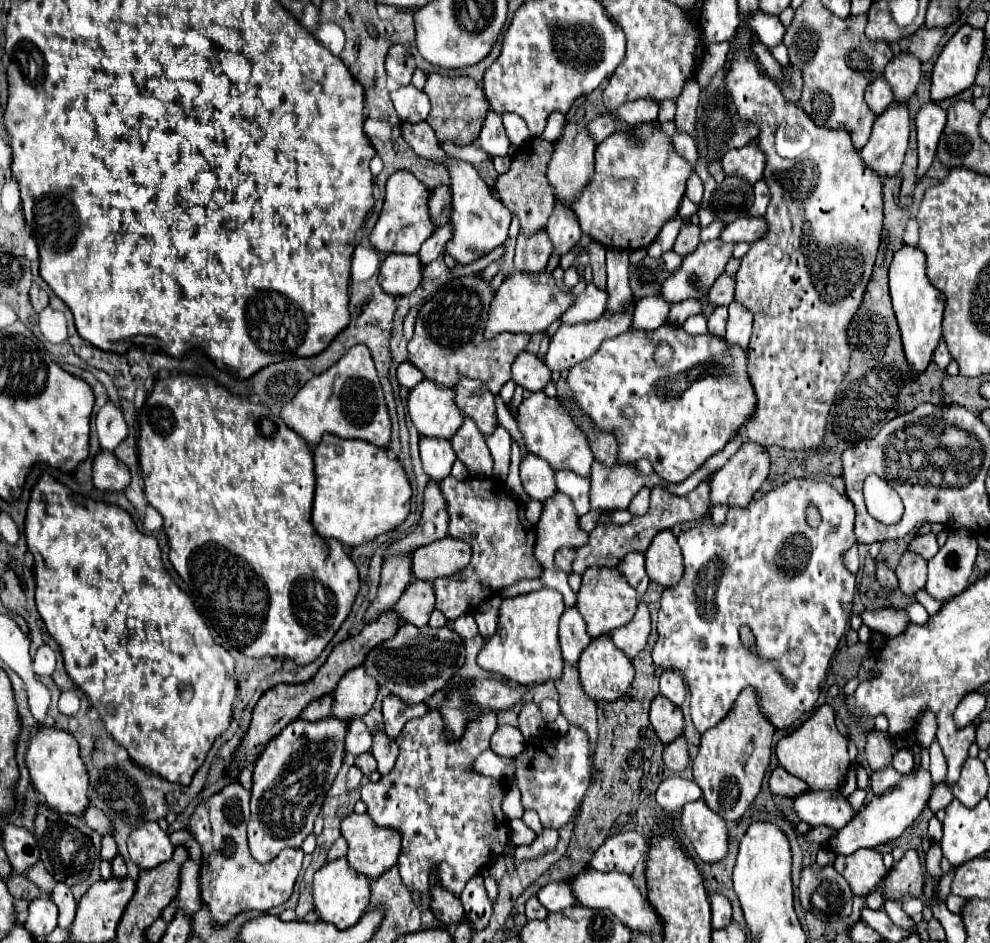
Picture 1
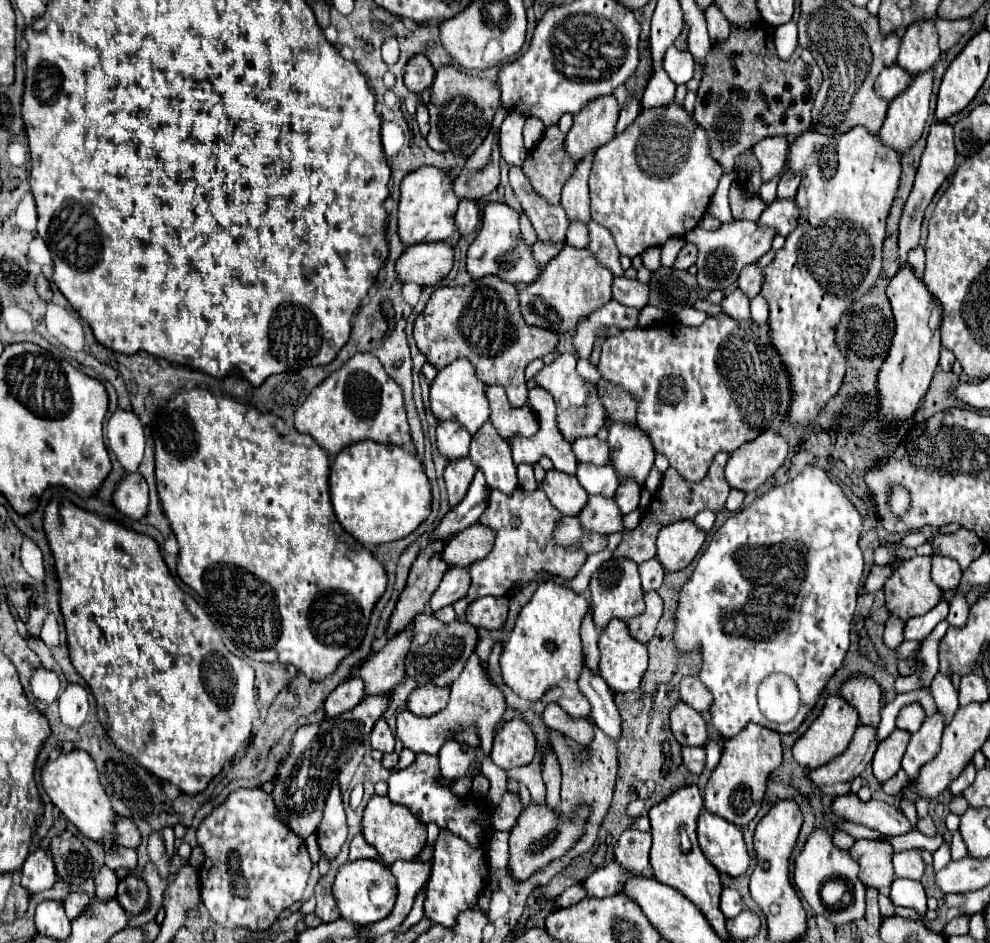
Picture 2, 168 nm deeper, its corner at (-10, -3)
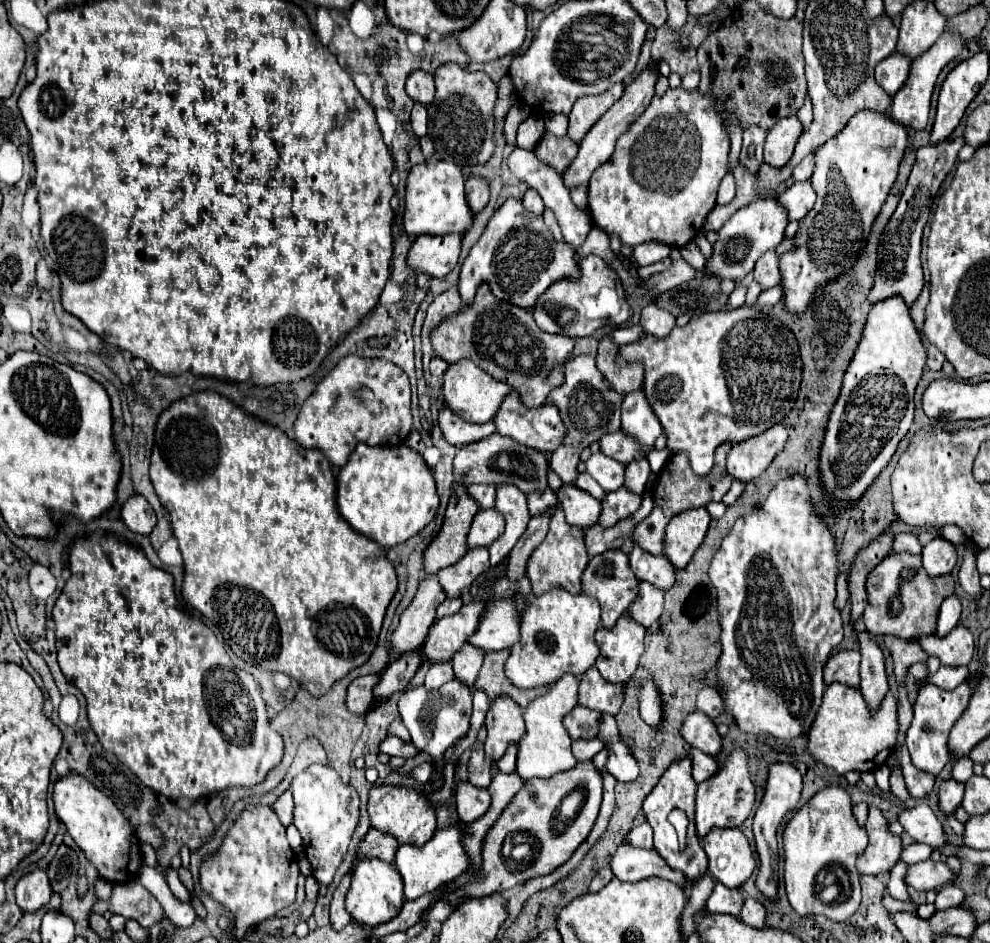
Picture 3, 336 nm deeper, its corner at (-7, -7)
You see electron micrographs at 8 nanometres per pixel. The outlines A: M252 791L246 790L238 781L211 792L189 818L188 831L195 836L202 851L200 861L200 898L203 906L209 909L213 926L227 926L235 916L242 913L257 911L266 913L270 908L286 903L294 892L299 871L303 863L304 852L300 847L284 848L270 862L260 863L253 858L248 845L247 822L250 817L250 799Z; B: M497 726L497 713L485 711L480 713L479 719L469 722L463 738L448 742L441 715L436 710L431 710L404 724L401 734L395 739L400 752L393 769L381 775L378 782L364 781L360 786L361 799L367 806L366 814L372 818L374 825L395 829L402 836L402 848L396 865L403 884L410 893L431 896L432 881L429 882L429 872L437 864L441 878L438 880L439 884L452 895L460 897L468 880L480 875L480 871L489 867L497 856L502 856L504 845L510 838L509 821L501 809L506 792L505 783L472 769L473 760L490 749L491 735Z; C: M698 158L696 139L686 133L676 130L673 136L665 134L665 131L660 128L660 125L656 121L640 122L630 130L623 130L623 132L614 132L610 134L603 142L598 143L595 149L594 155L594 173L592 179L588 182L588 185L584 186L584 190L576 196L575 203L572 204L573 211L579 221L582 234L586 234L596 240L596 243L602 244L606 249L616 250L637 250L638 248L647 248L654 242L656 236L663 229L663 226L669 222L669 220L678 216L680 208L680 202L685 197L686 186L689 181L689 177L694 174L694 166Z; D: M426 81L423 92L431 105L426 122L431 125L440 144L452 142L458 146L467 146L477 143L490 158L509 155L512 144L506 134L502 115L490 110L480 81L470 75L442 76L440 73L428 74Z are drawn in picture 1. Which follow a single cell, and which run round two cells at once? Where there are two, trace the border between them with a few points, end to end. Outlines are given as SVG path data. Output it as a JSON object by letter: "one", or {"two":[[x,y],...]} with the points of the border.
{"A":"one","B":"one","C":{"two":[[672,137],[672,144],[676,150],[693,166]]},"D":{"two":[[489,109],[482,122],[477,142]]}}

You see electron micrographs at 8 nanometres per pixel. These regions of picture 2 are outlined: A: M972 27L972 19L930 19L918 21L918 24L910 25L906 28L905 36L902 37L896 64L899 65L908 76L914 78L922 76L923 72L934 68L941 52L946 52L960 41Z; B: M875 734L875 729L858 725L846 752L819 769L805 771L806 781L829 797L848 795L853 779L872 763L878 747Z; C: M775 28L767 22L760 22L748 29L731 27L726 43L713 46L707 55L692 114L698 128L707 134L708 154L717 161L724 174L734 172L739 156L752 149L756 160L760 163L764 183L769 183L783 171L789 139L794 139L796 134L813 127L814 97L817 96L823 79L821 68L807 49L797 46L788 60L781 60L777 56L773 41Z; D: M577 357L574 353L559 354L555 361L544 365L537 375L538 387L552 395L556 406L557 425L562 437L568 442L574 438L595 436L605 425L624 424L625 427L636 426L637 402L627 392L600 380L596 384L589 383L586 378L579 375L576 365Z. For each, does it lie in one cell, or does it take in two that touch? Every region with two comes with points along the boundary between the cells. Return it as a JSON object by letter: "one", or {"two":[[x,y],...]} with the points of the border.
{"A":{"two":[[935,19],[933,26],[940,52]]},"B":"one","C":{"two":[[789,138],[786,135],[765,136],[751,148]]},"D":{"two":[[593,385],[600,405],[607,424]]}}

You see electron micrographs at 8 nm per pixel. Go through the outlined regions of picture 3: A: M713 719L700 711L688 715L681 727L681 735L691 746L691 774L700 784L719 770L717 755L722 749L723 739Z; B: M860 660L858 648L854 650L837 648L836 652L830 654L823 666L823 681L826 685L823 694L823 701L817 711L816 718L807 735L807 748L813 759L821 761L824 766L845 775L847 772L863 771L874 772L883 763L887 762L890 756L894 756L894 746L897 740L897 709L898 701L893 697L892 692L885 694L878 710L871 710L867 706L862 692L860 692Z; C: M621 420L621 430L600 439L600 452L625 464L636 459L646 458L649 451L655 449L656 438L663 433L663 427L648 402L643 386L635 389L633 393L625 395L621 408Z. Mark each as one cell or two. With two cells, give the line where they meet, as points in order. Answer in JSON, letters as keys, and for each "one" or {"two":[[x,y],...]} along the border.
{"A":{"two":[[691,748],[699,748],[715,758]]},"B":{"two":[[826,686],[831,682],[839,681],[858,688]]},"C":{"two":[[621,430],[629,433],[649,448],[652,445],[654,446]]}}

